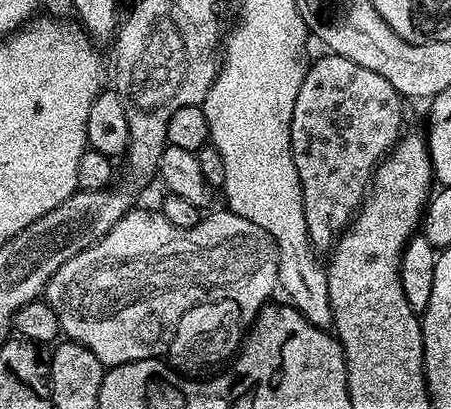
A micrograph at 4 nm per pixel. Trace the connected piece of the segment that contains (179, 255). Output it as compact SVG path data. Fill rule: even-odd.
M229 210L211 211L210 217L202 218L191 229L178 229L165 220L161 211L138 211L127 212L104 238L76 254L76 258L68 258L46 283L44 300L55 311L61 335L92 350L103 366L161 357L181 318L198 304L230 299L259 313L273 297L270 295L278 288L278 247L269 234L248 222L248 218L240 218Z

